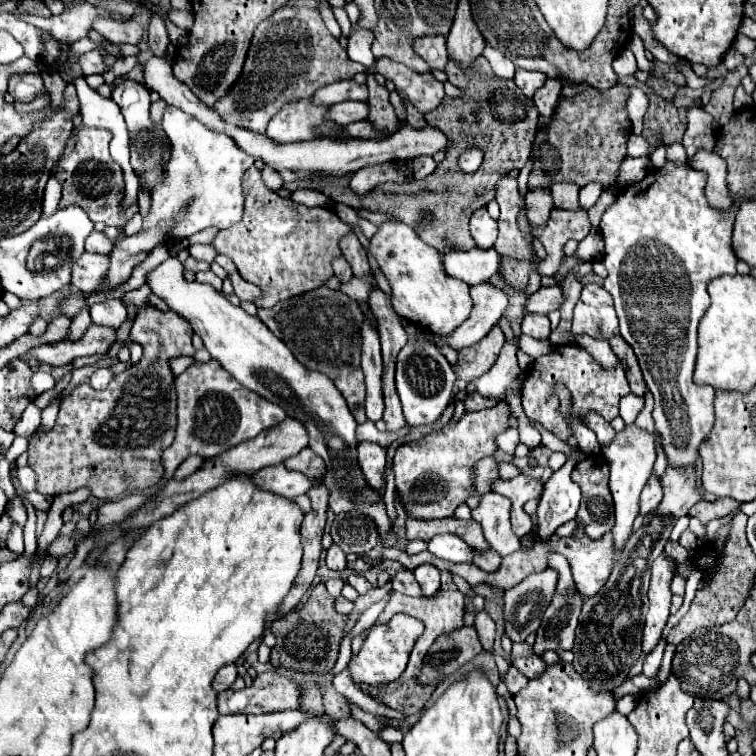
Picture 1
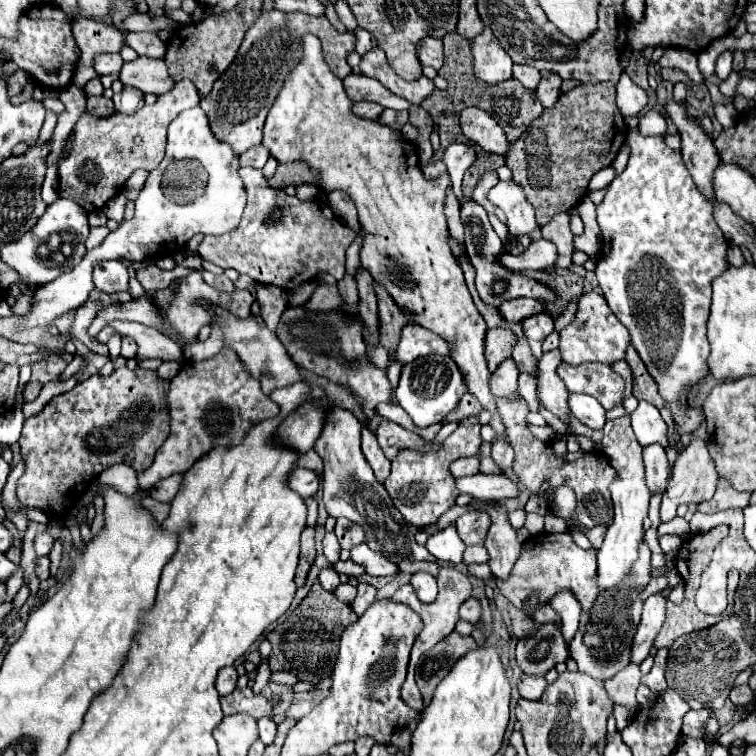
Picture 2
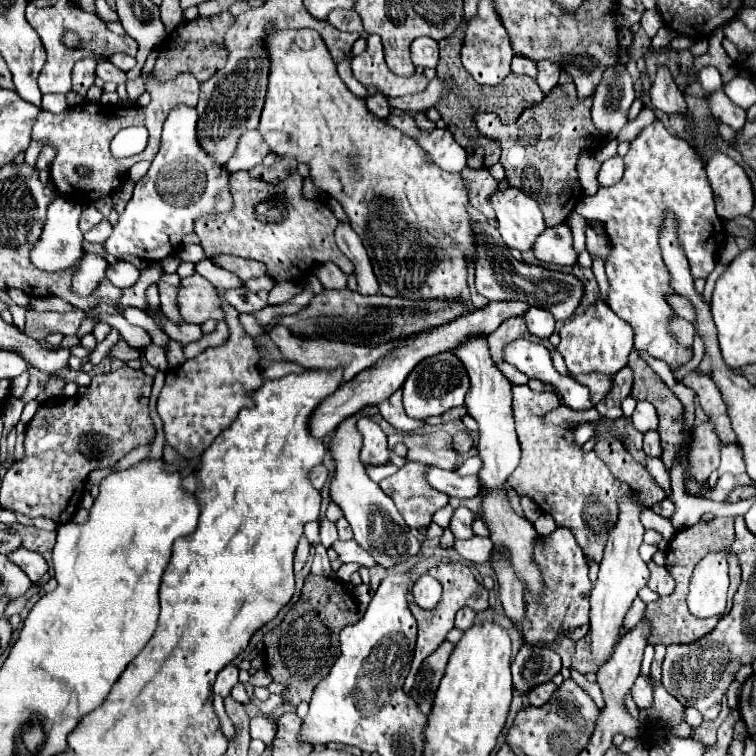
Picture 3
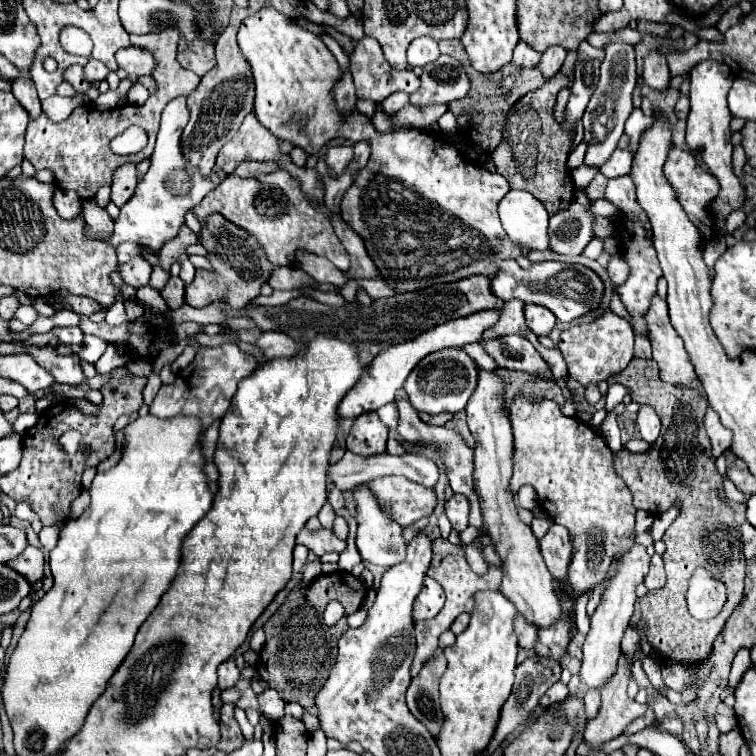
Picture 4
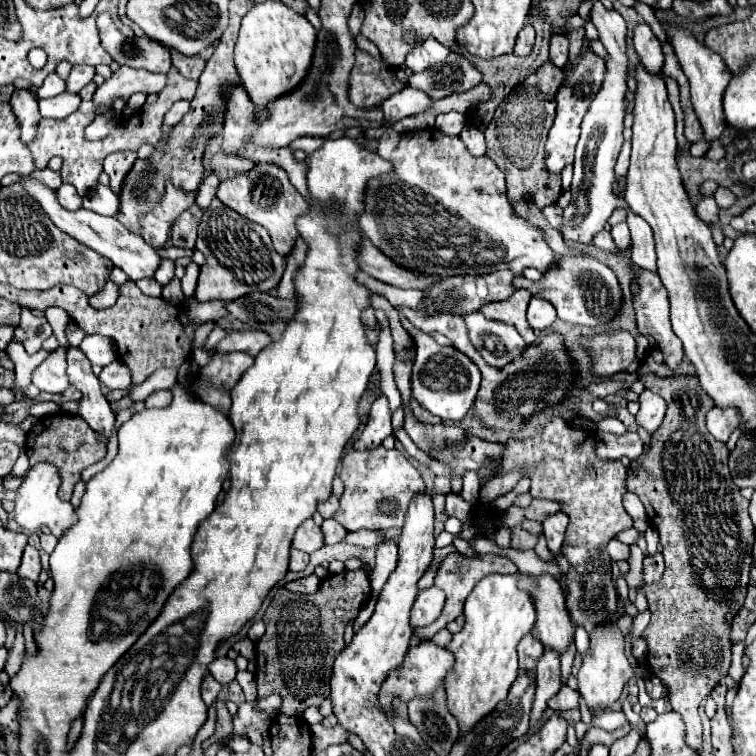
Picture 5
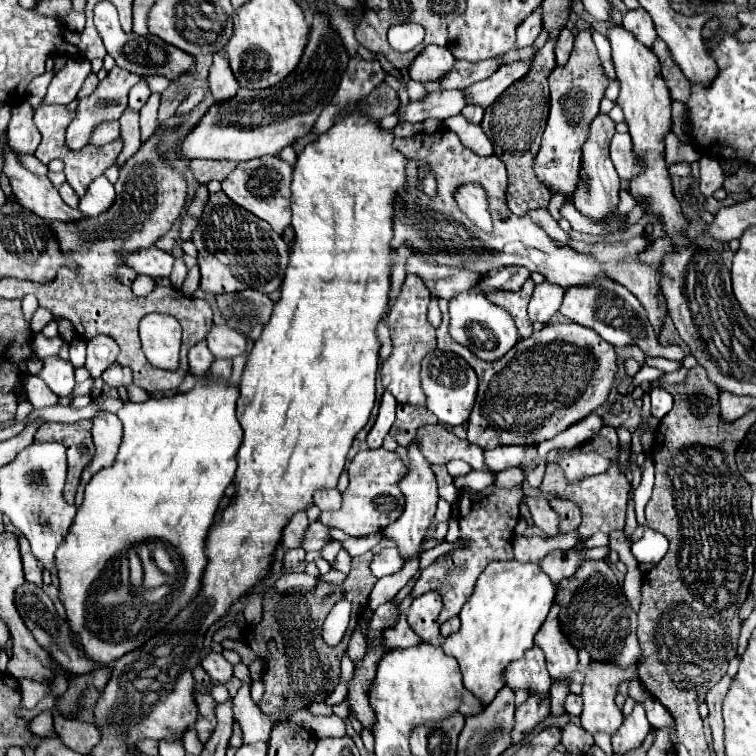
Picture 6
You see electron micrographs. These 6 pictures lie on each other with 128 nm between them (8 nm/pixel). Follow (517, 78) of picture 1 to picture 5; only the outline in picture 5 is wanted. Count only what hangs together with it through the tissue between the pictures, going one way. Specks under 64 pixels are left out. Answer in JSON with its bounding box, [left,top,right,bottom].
[514,24,534,56]

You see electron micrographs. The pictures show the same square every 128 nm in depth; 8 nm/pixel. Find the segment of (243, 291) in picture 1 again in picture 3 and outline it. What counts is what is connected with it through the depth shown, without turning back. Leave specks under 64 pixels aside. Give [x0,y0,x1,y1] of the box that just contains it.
[268,324,402,382]

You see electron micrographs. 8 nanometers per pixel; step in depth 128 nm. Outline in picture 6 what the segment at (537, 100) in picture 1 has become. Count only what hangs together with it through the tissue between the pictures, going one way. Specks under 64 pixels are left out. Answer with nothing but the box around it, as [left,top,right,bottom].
[554,28,574,66]

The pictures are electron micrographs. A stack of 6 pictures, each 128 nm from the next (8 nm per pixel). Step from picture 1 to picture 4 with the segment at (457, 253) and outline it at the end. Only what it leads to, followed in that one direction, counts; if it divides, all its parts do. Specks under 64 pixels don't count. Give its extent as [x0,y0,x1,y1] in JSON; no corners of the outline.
[550,192,594,256]

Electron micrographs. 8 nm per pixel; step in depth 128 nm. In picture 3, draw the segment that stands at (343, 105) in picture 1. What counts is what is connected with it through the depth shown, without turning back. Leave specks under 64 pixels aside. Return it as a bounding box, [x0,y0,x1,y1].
[366,94,390,118]

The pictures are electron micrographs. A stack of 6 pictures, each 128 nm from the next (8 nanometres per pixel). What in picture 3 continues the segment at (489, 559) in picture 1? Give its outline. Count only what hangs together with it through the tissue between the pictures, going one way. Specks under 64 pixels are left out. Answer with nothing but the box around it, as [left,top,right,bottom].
[454,535,494,564]

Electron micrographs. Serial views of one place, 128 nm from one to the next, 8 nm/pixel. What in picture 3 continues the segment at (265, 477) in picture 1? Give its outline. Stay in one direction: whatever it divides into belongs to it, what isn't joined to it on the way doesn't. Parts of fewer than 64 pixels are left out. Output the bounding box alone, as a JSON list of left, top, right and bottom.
[308,464,328,490]

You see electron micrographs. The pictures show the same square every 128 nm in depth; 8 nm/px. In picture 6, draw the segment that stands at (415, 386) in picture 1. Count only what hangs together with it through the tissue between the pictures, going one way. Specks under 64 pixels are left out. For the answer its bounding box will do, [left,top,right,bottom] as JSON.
[420,350,478,426]

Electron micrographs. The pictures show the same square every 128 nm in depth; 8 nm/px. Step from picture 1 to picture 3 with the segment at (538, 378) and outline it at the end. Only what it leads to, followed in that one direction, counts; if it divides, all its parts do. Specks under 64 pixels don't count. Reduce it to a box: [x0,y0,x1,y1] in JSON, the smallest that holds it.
[570,372,614,404]

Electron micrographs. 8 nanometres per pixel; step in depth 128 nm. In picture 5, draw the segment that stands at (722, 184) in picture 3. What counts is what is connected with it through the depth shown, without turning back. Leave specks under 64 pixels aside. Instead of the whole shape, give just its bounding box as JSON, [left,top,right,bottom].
[670,28,732,156]

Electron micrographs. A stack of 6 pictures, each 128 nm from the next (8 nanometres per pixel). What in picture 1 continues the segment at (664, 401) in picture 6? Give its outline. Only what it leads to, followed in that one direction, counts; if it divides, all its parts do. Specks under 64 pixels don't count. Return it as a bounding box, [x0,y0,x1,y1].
[640,476,662,516]

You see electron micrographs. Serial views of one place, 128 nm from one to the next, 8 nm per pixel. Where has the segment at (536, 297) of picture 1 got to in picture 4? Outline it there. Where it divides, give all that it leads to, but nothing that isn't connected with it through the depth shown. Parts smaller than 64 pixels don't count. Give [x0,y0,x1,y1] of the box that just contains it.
[340,308,500,418]

